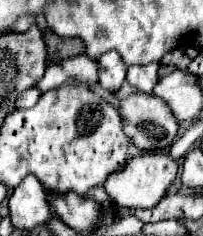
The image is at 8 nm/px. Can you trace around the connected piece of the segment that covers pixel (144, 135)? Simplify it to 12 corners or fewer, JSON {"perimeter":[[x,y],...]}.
{"perimeter":[[135,94],[119,108],[139,150],[159,152],[179,124],[157,96]]}

